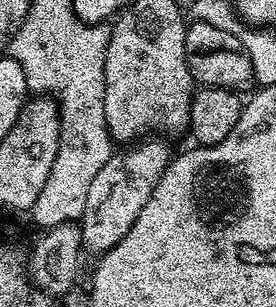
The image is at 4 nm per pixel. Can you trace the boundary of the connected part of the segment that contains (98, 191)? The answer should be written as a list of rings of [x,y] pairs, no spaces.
[[[144,137],[129,147],[113,152],[112,157],[94,177],[89,192],[86,193],[86,206],[83,217],[78,221],[81,233],[81,250],[93,257],[108,252],[126,237],[134,221],[147,210],[152,195],[157,194],[156,186],[162,173],[173,158],[171,151],[160,137]]]

